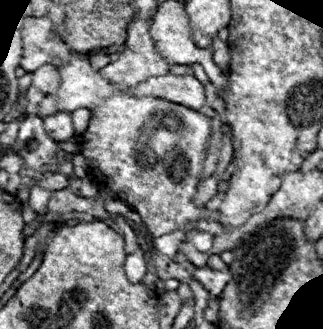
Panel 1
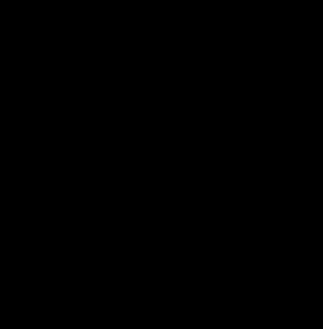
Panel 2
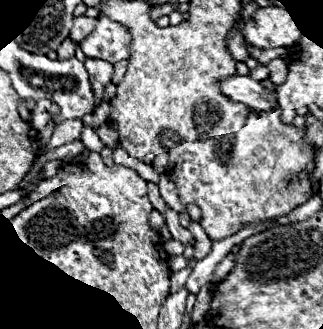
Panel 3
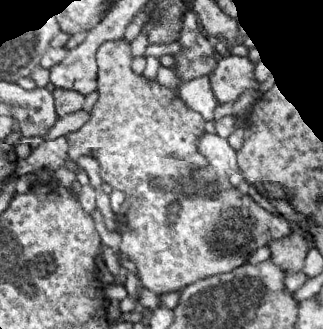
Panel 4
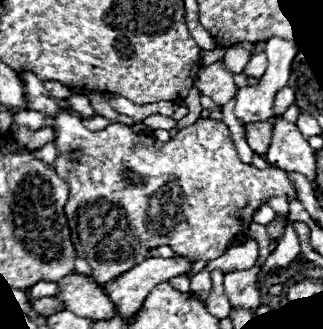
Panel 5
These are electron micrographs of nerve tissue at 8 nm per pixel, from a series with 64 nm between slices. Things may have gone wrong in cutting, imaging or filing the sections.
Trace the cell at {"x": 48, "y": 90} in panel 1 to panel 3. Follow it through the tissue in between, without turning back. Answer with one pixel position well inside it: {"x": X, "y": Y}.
{"x": 80, "y": 26}

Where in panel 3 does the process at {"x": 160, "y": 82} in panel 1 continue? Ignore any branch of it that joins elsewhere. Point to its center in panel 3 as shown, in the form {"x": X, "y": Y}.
{"x": 244, "y": 89}

